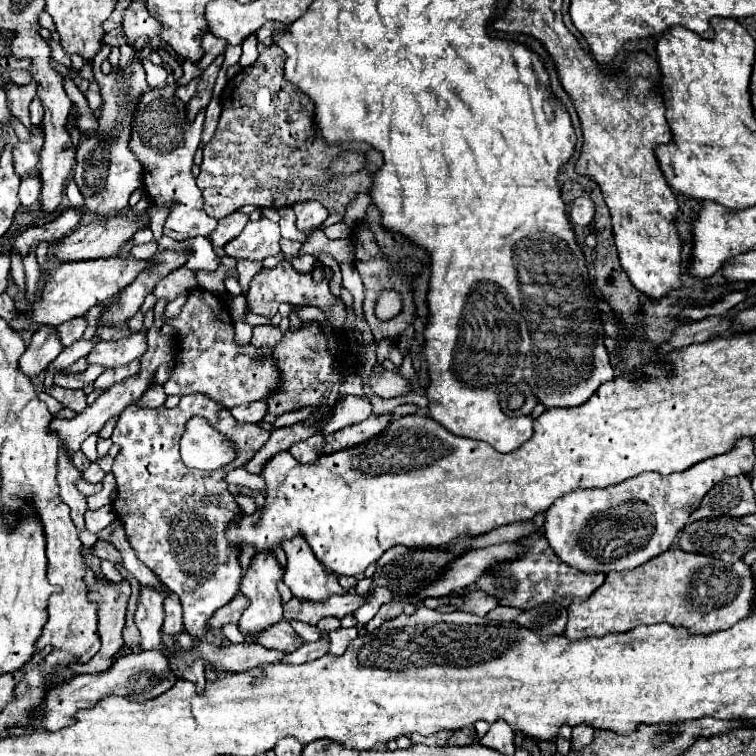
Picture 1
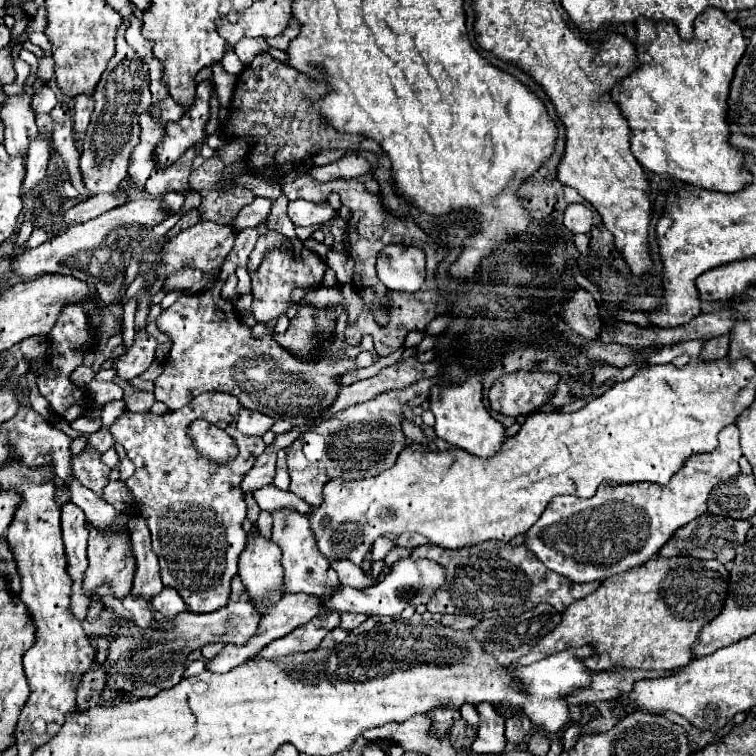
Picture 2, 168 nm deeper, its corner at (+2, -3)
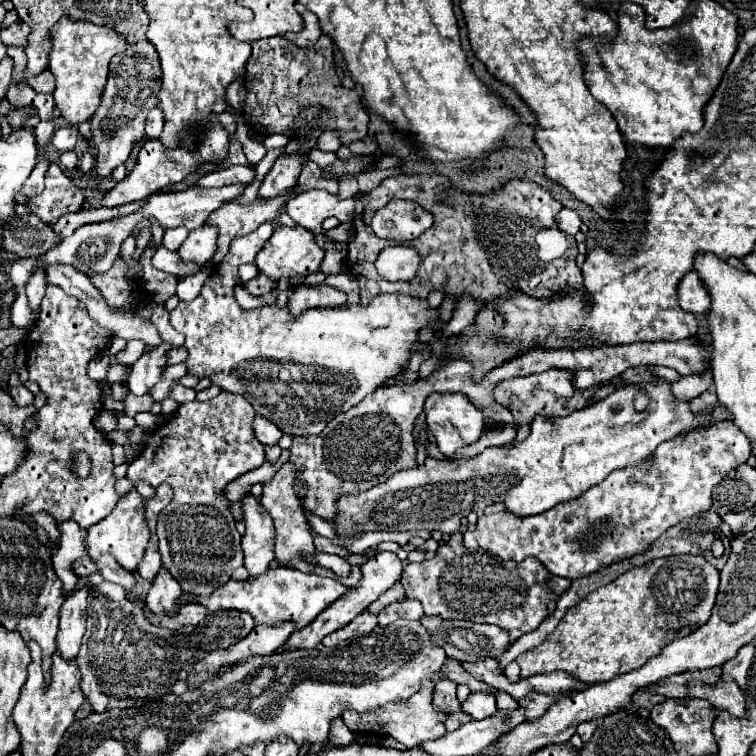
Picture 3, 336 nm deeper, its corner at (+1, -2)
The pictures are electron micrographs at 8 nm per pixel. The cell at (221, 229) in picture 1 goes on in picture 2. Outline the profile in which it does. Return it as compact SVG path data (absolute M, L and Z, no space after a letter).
M256 197L250 205L246 205L238 217L234 219L234 227L236 229L244 229L244 227L256 227L258 223L262 223L272 207L272 199L264 199L264 197Z

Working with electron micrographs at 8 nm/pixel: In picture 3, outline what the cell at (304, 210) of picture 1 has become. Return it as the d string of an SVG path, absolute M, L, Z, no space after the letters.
M307 190L299 192L293 200L287 202L287 214L303 228L311 230L317 240L321 242L323 236L319 236L321 222L329 216L338 216L340 223L351 222L354 218L354 200L348 198L337 200L327 190Z

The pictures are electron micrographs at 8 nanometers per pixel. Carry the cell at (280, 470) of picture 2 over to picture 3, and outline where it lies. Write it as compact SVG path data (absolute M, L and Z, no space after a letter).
M285 462L275 478L269 484L263 484L263 498L261 504L265 506L265 510L271 514L273 522L275 522L275 558L281 566L287 566L293 558L303 558L303 556L313 556L315 554L315 544L313 544L313 534L311 528L305 520L305 512L303 506L293 490L293 480L295 480L295 468L291 462Z

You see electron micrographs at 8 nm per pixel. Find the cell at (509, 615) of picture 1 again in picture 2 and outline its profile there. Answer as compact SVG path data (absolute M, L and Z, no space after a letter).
M442 615L440 623L450 627L450 629L470 629L470 627L478 625L478 619L474 619L474 617L456 617L456 615Z

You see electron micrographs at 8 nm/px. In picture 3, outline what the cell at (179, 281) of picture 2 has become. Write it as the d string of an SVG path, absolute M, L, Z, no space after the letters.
M201 226L191 230L187 240L177 250L181 262L197 264L199 268L203 268L215 252L215 238L217 238L217 230L211 226Z

